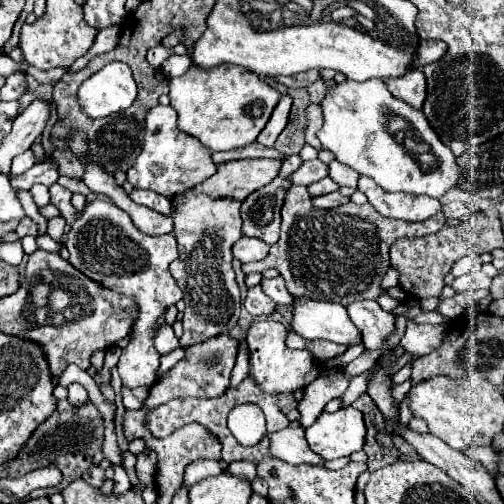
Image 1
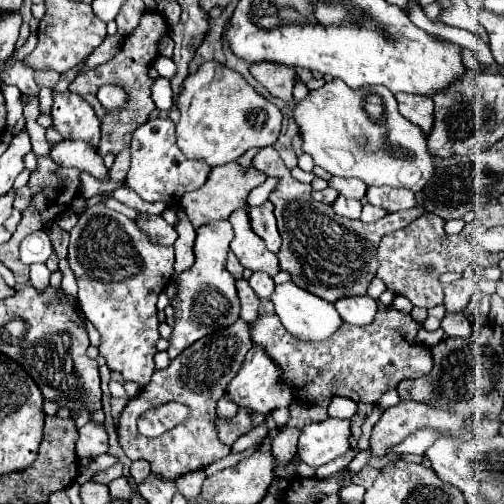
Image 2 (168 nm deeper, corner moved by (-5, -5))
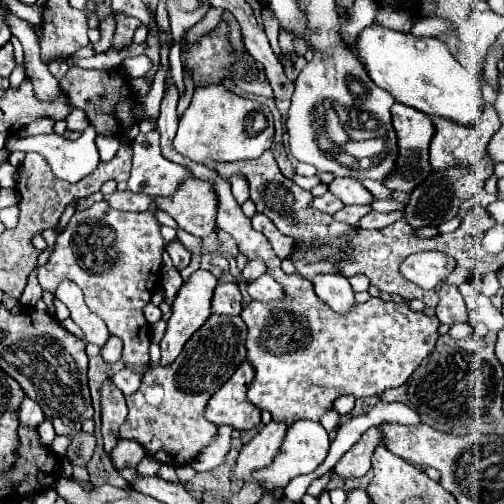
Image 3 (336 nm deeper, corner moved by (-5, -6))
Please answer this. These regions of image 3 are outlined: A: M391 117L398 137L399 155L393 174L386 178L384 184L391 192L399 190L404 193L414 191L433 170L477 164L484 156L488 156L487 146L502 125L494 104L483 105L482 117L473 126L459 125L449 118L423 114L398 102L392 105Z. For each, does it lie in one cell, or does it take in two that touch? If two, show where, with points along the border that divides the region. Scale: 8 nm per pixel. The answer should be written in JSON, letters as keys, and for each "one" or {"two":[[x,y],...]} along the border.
{"A":{"two":[[432,116],[430,119],[434,130],[428,145],[428,162],[433,169]]}}

